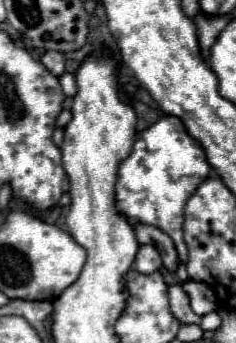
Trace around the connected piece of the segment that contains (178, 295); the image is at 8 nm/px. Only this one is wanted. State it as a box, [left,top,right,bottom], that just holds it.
[169,285,201,325]

